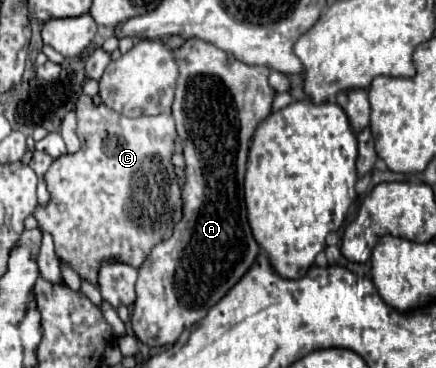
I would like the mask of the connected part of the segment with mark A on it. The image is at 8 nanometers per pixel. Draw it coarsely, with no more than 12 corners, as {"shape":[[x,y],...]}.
{"shape":[[173,50],[183,218],[131,326],[173,344],[255,264],[243,180],[267,66]]}

